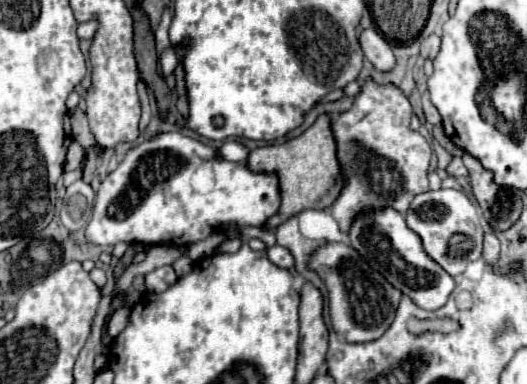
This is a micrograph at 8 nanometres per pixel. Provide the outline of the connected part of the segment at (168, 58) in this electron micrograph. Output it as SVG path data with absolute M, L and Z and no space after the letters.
M172 46L162 52L160 64L162 64L162 74L164 76L170 76L176 70L176 66L178 66L178 54L176 54L176 50Z

